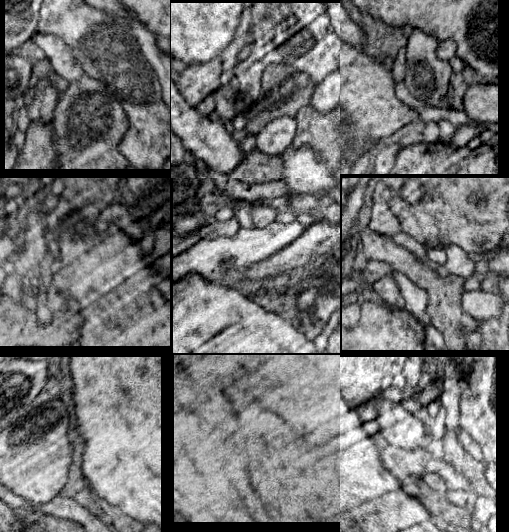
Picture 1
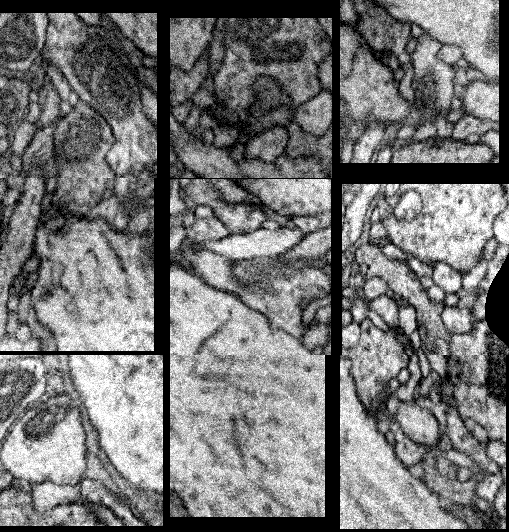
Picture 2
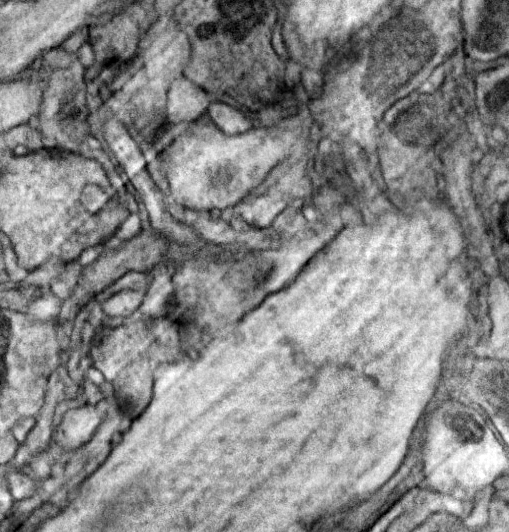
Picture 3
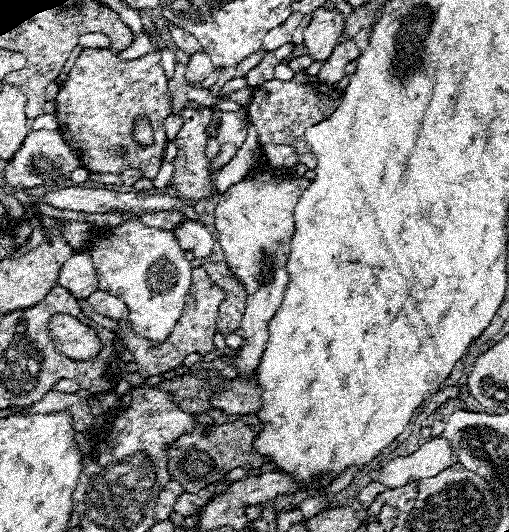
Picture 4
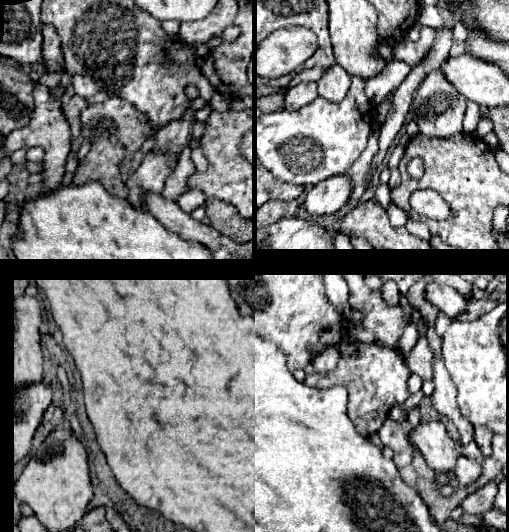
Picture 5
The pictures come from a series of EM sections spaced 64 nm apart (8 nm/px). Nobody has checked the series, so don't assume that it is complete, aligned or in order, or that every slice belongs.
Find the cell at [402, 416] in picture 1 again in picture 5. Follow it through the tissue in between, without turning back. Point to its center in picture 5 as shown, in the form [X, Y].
[439, 452]

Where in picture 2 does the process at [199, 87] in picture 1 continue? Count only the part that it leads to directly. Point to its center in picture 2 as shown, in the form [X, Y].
[181, 86]

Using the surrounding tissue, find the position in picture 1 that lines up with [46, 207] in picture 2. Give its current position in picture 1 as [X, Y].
[56, 204]

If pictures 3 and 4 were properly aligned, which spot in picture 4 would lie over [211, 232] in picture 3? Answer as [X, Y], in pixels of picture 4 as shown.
[205, 242]

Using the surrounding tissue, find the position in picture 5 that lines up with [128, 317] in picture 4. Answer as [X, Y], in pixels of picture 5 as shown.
[280, 110]

